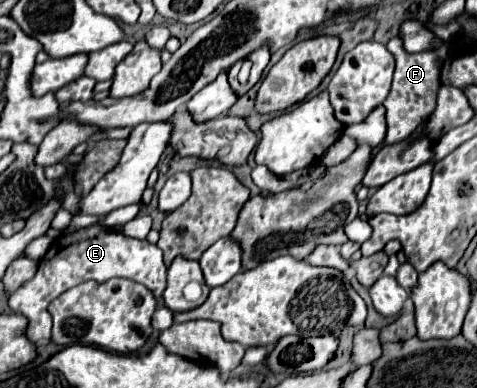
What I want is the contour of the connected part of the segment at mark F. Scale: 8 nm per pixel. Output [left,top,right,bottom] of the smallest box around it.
[383,36,451,146]

